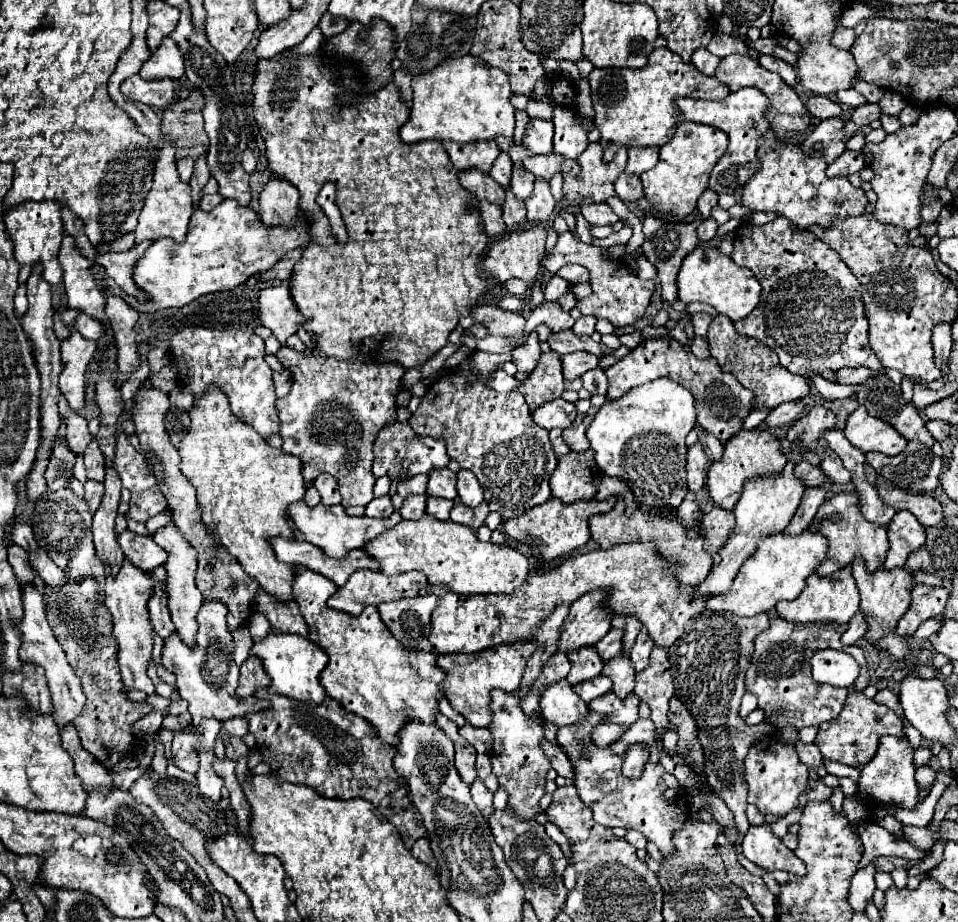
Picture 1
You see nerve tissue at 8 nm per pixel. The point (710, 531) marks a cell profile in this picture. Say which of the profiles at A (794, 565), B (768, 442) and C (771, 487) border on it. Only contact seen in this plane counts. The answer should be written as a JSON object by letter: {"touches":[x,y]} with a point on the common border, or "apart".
{"A":"apart","B":{"touches":[723,508]},"C":{"touches":[726,539]}}

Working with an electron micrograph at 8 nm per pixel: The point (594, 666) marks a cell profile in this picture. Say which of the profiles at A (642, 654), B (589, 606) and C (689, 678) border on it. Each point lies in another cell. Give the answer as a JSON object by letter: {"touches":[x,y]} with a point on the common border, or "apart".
{"A":"apart","B":{"touches":[580,649]},"C":"apart"}

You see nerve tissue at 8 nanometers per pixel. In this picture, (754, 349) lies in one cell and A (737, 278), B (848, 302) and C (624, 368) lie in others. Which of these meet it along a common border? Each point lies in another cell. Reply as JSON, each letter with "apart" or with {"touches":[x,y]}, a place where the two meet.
{"A":{"touches":[727,317]},"B":{"touches":[773,351]},"C":{"touches":[735,379]}}

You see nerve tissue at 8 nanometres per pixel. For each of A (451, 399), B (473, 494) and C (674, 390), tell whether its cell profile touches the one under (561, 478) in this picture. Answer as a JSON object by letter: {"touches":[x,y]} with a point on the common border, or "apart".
{"A":{"touches":[549,478]},"B":"apart","C":{"touches":[595,461]}}

